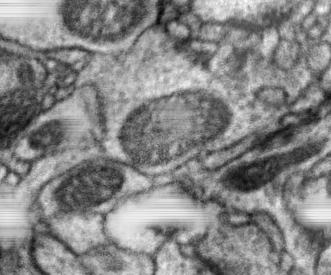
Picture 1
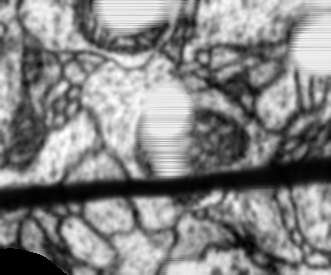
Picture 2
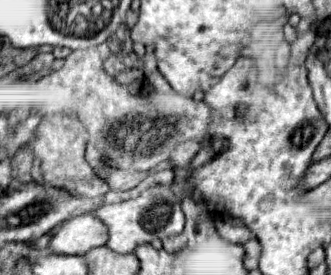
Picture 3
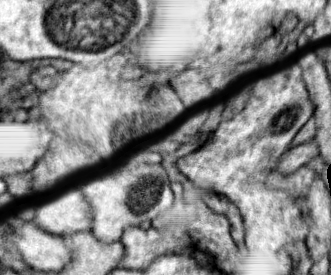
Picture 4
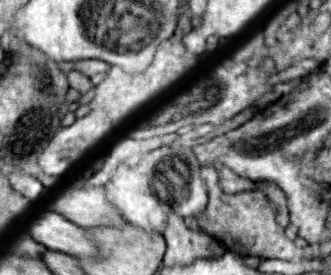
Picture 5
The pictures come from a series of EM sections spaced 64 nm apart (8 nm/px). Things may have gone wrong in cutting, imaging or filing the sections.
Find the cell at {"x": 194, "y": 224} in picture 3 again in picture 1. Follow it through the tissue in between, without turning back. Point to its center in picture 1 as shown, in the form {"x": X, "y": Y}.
{"x": 246, "y": 256}

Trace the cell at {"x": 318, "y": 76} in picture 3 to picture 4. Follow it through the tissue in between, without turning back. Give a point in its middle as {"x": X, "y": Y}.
{"x": 321, "y": 89}

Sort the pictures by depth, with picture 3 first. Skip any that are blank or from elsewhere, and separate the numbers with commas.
3, 4, 2, 5, 1

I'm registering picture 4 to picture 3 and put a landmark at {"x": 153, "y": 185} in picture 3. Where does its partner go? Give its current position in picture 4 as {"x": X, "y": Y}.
{"x": 142, "y": 165}

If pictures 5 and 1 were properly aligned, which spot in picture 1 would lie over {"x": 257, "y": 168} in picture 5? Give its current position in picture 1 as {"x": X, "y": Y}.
{"x": 252, "y": 200}

